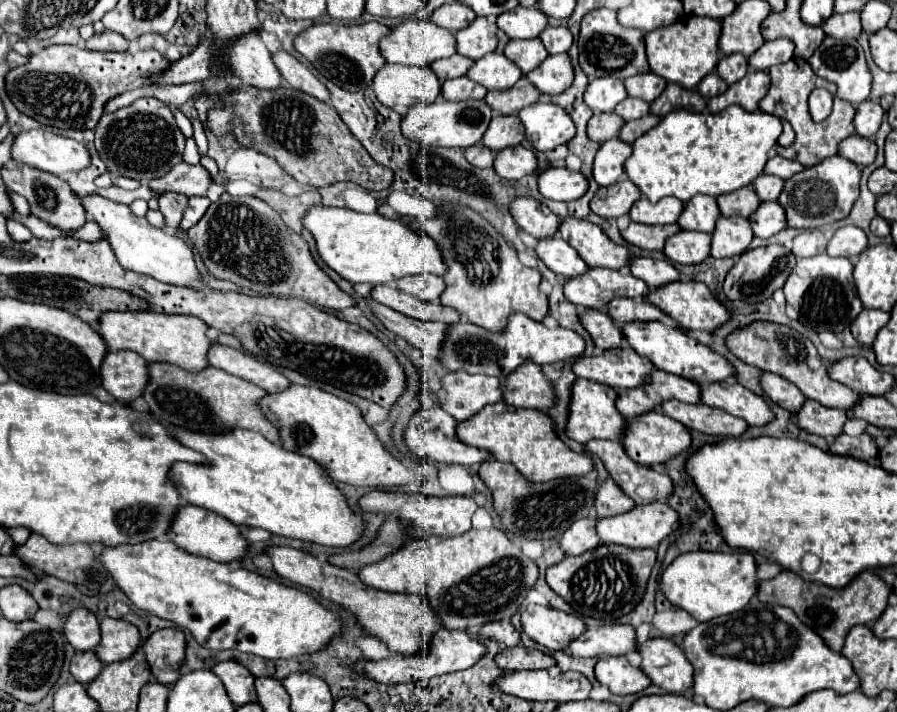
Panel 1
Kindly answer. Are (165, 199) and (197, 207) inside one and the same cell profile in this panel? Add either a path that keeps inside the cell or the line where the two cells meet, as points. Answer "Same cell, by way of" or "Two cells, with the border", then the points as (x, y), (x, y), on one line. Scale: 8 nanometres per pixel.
Two cells, with the border (178, 231), (180, 223), (183, 219), (184, 211), (188, 208), (189, 198)

